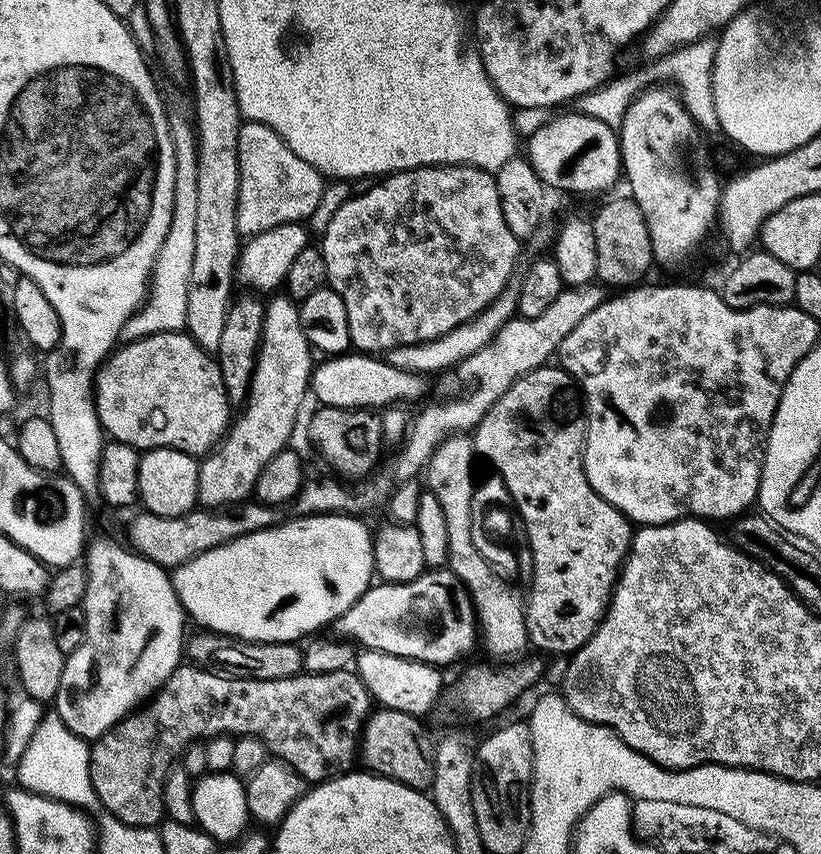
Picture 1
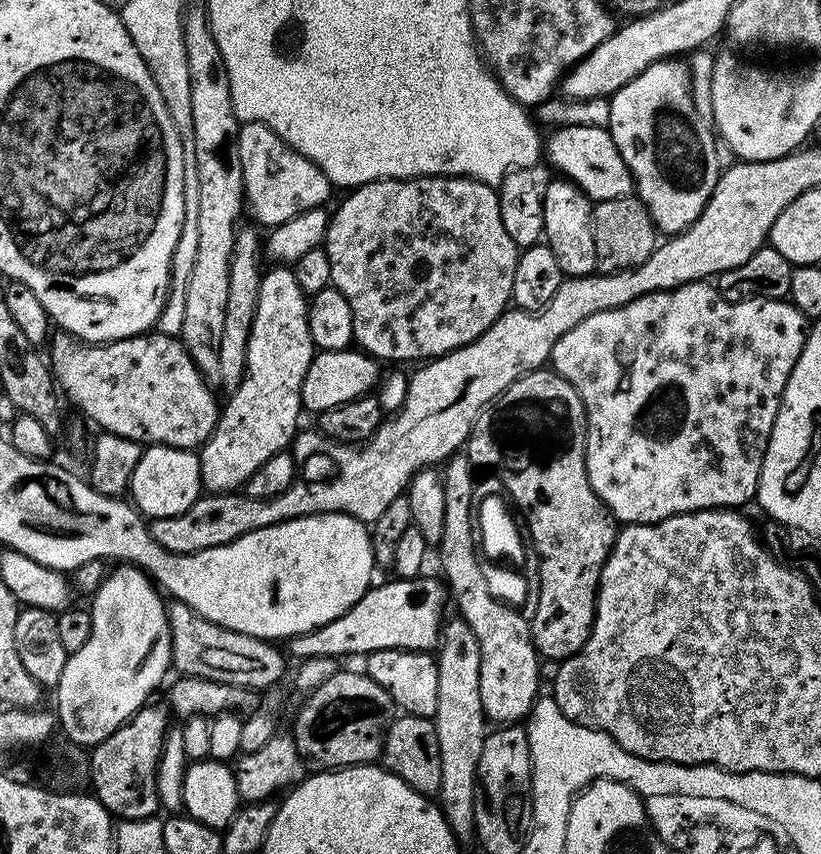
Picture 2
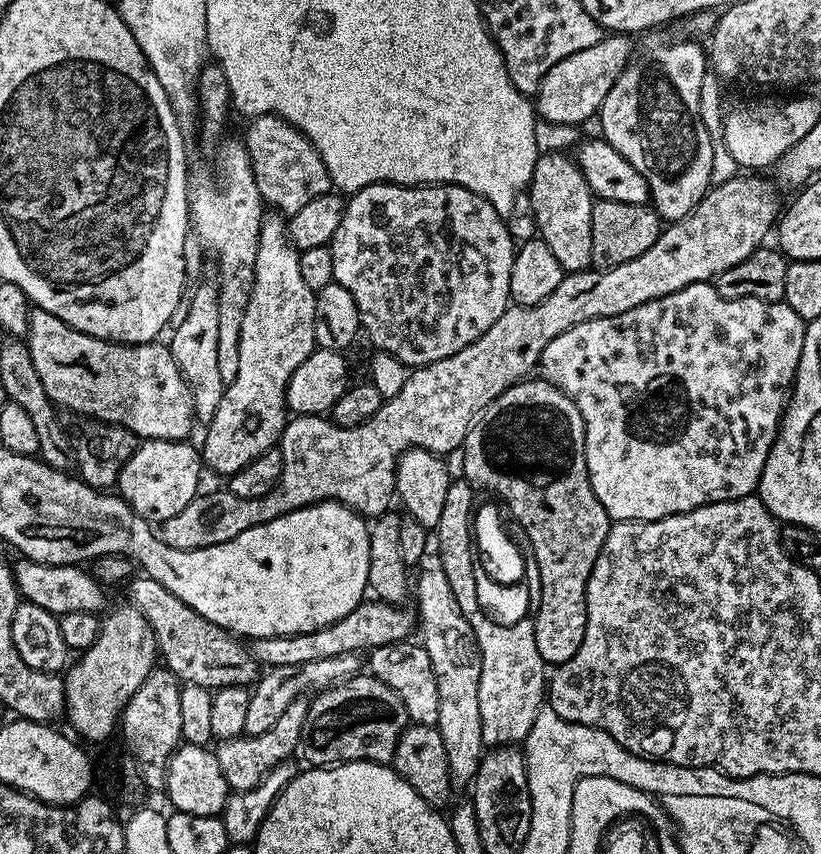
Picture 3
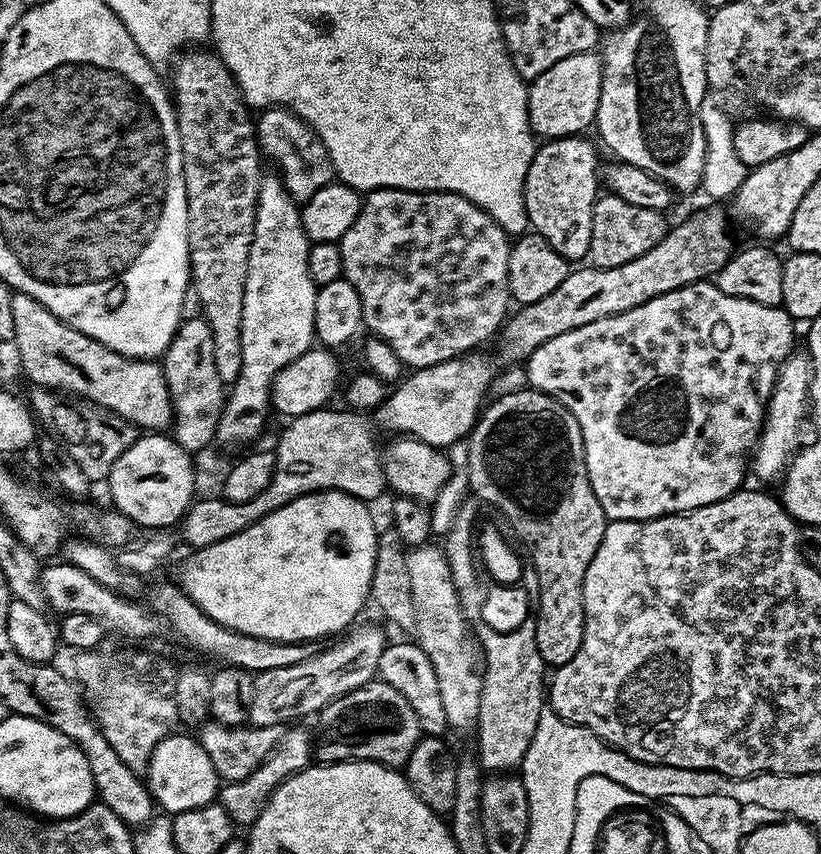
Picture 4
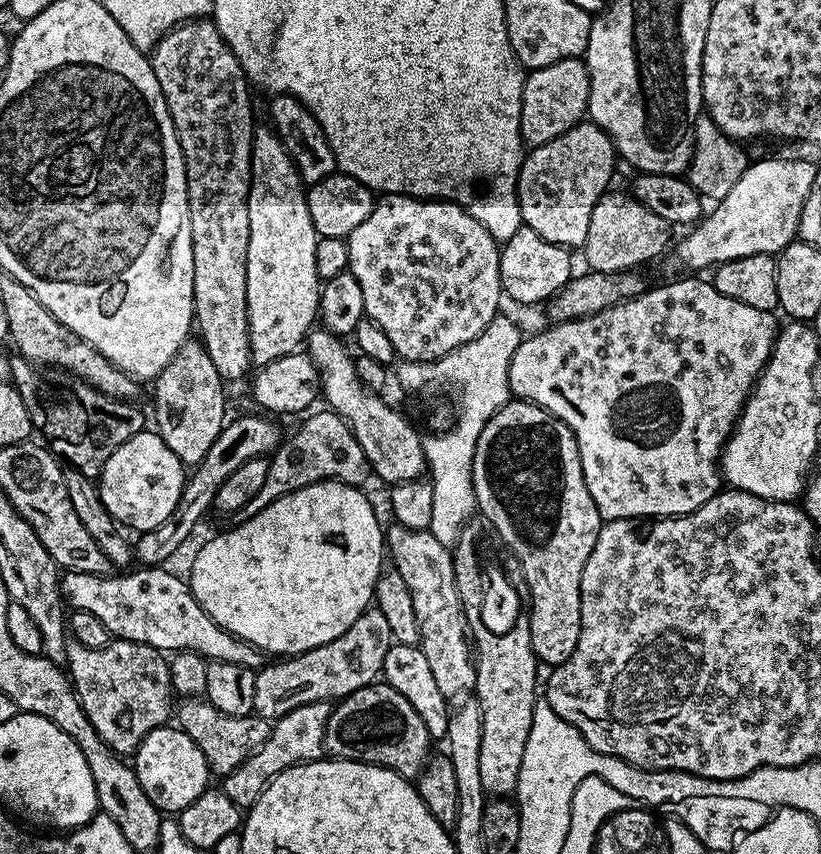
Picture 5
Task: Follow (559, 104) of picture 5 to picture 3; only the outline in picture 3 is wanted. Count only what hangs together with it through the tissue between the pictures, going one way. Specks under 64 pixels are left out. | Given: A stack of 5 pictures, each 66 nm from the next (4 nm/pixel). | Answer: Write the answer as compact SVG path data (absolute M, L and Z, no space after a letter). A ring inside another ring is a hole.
M608 34L596 45L562 58L544 75L540 88L535 92L534 107L539 119L549 120L552 124L580 124L595 112L597 115L604 107L606 94L610 94L616 79L629 67L632 44L628 40L631 39L624 34Z

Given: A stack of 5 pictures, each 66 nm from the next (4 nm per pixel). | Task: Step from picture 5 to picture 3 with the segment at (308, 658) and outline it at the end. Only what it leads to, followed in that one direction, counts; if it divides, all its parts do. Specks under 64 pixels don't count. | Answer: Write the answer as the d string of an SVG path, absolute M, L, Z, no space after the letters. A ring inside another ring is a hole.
M358 652L338 654L338 658L322 658L318 662L306 662L300 668L268 668L265 676L263 673L251 689L252 696L243 727L245 735L257 736L270 730L290 702L307 693L311 684L314 686L313 689L323 690L331 688L333 684L340 684L343 680L349 680L351 676L361 675L361 672L362 656Z

